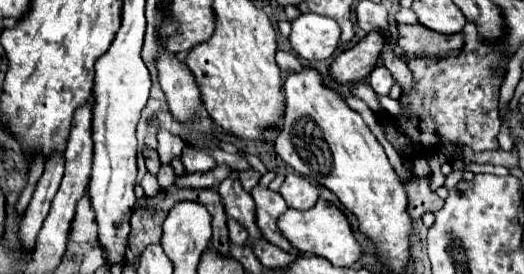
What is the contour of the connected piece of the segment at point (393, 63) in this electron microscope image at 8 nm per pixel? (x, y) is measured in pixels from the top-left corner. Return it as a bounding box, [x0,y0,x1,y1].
[381,45,415,95]

